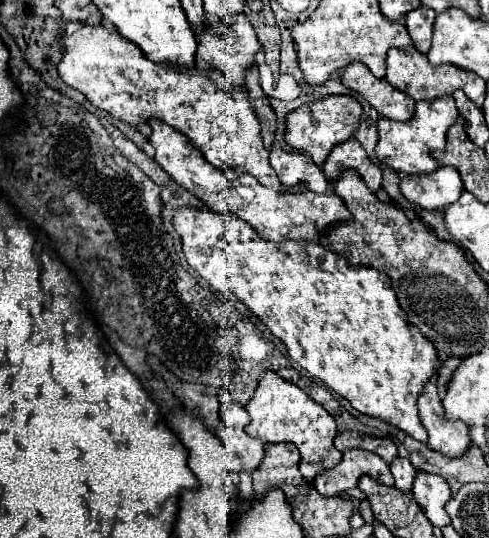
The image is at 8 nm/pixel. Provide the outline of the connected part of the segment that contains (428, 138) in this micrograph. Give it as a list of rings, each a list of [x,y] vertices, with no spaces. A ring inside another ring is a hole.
[[[452,96],[416,102],[416,114],[408,122],[394,122],[388,118],[380,118],[378,120],[380,140],[376,146],[376,158],[400,174],[408,174],[408,176],[432,174],[440,166],[432,156],[432,150],[446,146],[446,132],[456,122],[456,118],[458,118],[458,110],[454,106]]]

